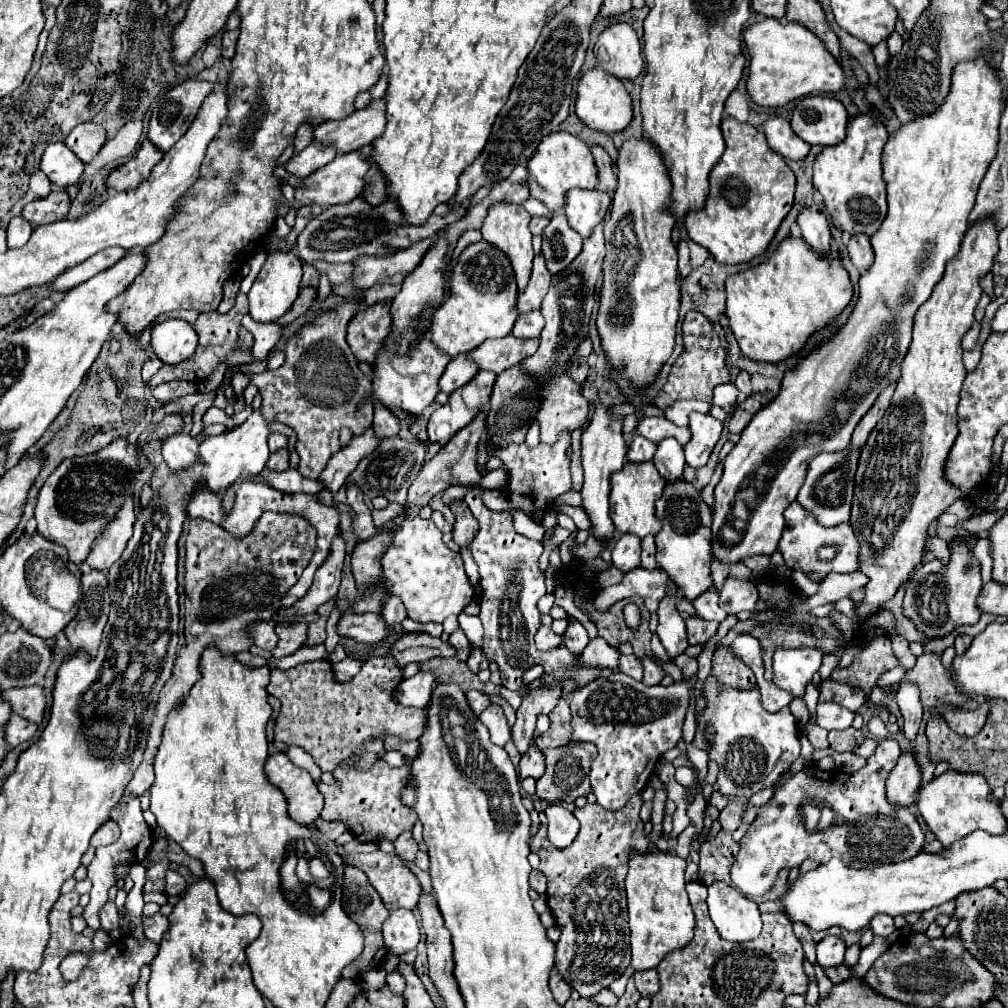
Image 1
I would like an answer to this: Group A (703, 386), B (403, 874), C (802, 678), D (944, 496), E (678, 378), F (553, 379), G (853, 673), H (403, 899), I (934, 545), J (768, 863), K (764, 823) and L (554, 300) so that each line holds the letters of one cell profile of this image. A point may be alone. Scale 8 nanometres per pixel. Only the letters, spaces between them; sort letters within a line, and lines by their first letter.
A E
B H
C
D
F L
G
I
J K

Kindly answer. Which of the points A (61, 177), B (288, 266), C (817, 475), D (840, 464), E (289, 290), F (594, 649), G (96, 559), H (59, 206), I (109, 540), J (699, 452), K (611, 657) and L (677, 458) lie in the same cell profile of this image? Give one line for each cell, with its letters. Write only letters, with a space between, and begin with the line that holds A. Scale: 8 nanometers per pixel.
A
B E
C D
F K
G I
H
J
L

